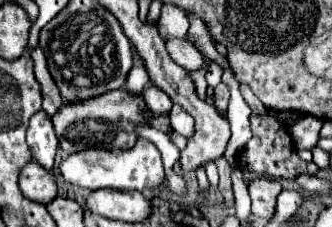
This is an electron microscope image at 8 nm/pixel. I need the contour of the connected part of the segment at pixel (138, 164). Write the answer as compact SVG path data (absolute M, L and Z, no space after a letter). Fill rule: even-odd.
M144 138L138 140L136 146L130 150L82 150L82 152L70 154L66 160L62 160L60 170L66 182L88 190L116 188L116 190L144 192L144 190L160 188L166 178L158 148Z

